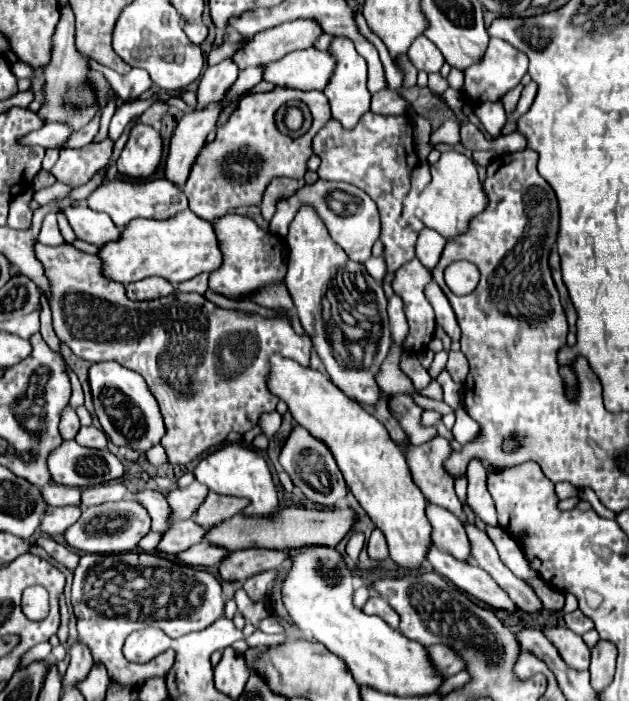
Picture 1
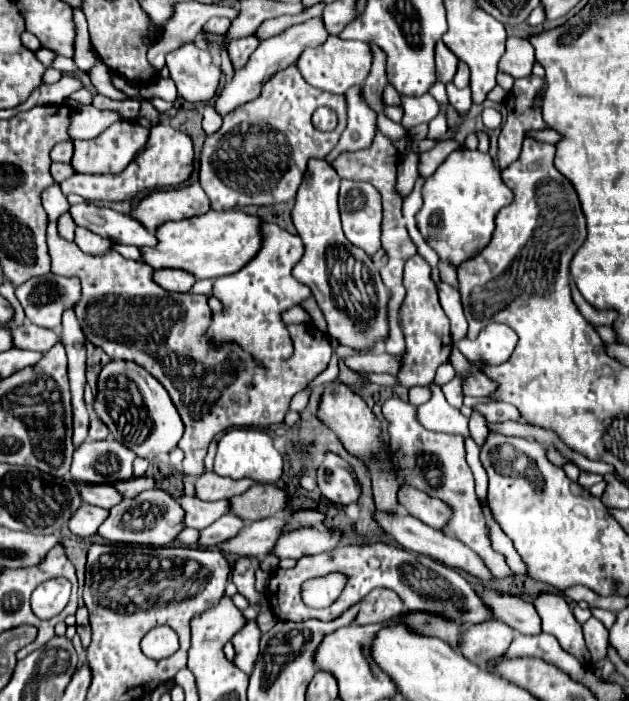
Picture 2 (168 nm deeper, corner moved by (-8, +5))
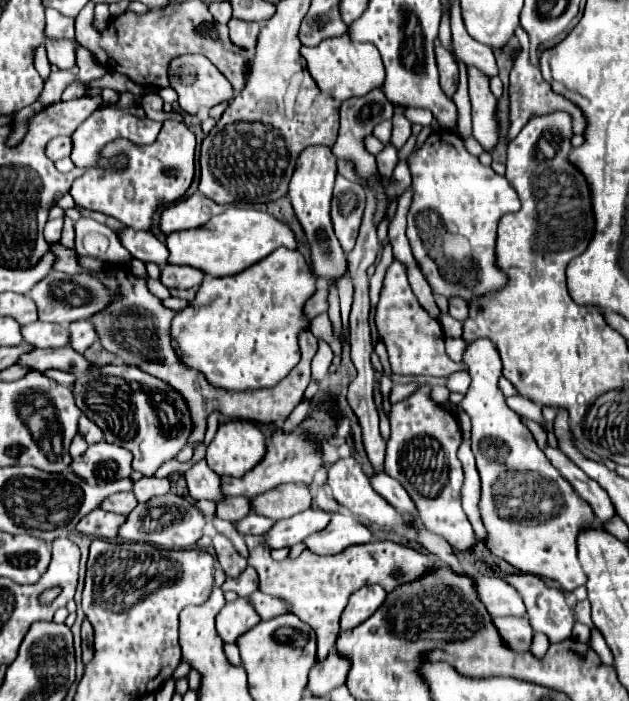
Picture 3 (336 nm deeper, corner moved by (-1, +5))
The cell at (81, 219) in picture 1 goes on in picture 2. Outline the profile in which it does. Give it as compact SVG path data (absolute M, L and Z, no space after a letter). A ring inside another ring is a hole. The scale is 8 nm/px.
M82 202L82 204L72 204L68 212L72 214L78 226L84 226L90 232L102 238L114 240L118 244L132 244L132 246L154 246L156 244L154 234L144 230L140 222L112 208L100 208L92 202Z

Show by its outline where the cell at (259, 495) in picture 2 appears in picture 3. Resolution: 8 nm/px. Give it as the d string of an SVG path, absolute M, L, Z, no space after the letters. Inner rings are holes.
M301 484L277 486L275 490L269 490L253 498L253 512L275 520L291 518L311 506L313 506L313 496L309 488Z

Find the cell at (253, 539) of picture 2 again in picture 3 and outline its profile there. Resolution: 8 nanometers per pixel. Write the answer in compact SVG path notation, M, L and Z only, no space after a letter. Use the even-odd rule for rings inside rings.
M309 508L293 518L279 520L277 526L273 526L273 532L267 534L271 548L285 548L293 546L297 542L303 542L307 536L321 532L331 522L331 514L323 512L319 508Z

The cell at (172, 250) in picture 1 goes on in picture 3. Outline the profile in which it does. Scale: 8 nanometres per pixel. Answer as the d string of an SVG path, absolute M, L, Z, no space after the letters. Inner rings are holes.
M229 208L227 212L219 214L217 218L211 218L209 224L197 230L181 230L167 236L167 248L171 252L169 264L189 264L203 270L209 276L237 274L257 264L259 260L263 260L281 246L289 250L297 248L295 234L287 224L279 222L267 212L241 208Z

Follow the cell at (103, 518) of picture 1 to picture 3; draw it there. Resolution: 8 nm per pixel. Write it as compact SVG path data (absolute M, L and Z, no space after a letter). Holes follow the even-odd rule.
M165 494L165 496L151 498L147 504L137 504L137 510L133 510L125 526L121 526L119 536L123 540L149 542L161 548L187 548L187 546L193 548L197 540L203 536L205 522L207 522L205 516L193 502L187 502L185 498L175 494Z

